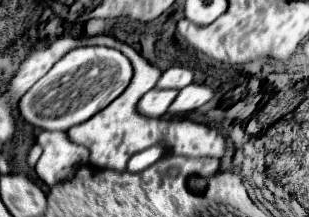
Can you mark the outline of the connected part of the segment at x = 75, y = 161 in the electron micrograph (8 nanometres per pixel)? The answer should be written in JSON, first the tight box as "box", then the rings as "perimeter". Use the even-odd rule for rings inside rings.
{"box":[35,131,89,187],"perimeter":[[[39,131],[35,135],[35,143],[41,143],[43,147],[35,173],[49,187],[71,179],[79,167],[89,163],[85,147],[69,143],[63,131]]]}

